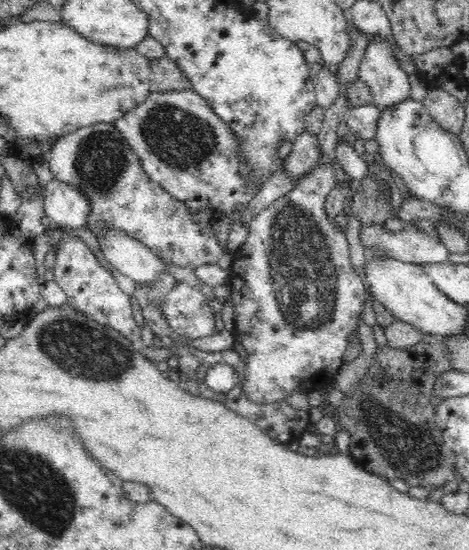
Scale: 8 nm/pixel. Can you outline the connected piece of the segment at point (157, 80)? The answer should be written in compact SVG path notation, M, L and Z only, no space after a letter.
M167 56L152 60L151 69L154 75L153 91L180 92L192 90L191 80L179 69L179 66Z

